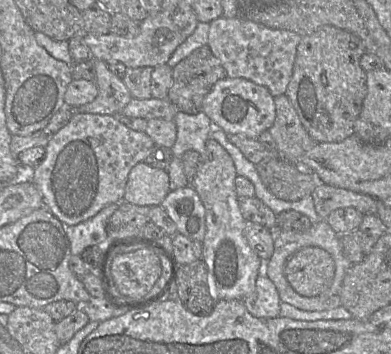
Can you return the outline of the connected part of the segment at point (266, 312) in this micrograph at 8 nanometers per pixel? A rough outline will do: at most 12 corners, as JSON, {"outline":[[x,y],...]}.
{"outline":[[268,276],[241,301],[257,318],[280,316],[281,299]]}

